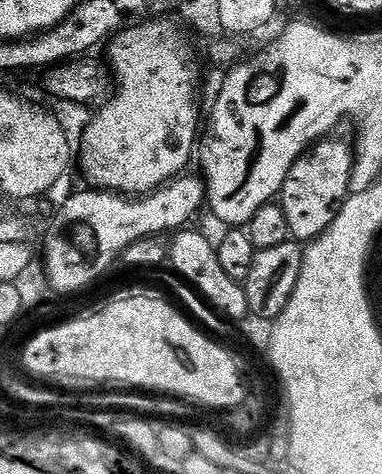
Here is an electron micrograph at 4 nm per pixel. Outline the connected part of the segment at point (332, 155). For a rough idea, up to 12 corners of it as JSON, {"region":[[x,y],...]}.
{"region":[[316,141],[277,198],[291,237],[310,243],[347,200],[350,144]]}

